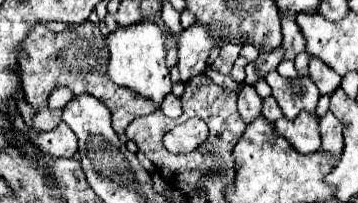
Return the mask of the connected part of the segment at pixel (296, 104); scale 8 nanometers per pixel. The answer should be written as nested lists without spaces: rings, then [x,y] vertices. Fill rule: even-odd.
[[[271,72],[271,74],[267,74],[265,80],[273,88],[273,98],[277,100],[285,118],[293,120],[301,110],[315,114],[319,92],[315,90],[315,84],[311,82],[311,78],[289,80],[289,78],[279,76],[277,72]]]

